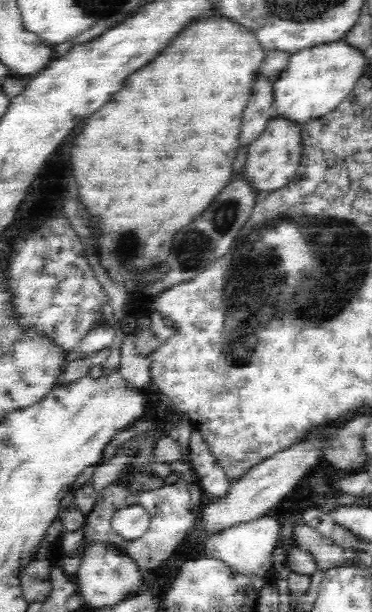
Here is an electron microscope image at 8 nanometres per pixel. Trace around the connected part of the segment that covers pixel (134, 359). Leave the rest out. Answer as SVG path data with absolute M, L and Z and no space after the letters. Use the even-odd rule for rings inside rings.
M125 333L120 347L120 364L115 369L121 379L133 388L141 389L150 381L149 360L135 353L135 337Z

